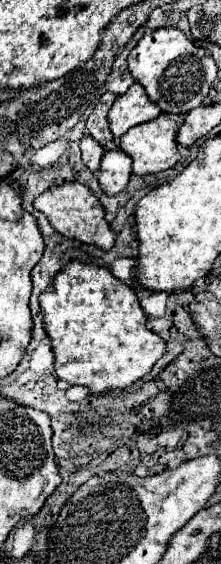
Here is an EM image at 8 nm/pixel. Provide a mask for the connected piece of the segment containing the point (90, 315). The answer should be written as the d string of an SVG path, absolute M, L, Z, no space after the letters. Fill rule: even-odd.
M68 262L60 274L52 280L52 286L40 294L40 306L44 314L44 328L52 340L54 352L54 372L60 380L68 384L82 384L90 388L92 394L102 394L106 390L118 390L134 384L146 376L156 360L166 352L166 342L146 326L146 316L138 304L136 292L112 276L112 272L98 264Z

